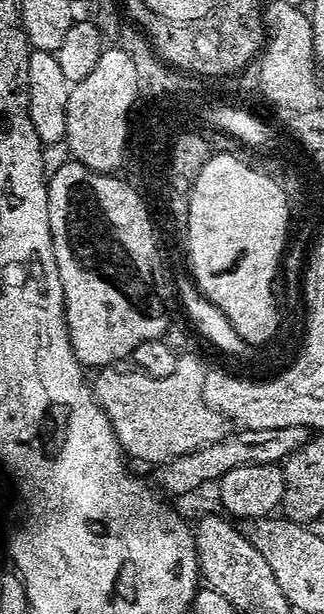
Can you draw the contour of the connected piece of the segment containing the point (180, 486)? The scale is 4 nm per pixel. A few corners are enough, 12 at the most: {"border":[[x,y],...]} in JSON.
{"border":[[308,428],[239,429],[162,464],[173,497],[234,467],[282,464]]}

